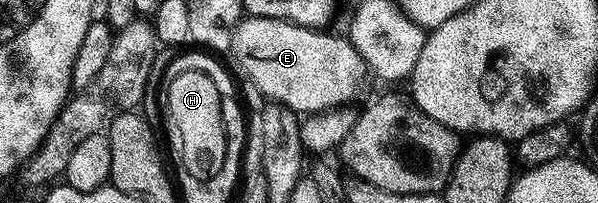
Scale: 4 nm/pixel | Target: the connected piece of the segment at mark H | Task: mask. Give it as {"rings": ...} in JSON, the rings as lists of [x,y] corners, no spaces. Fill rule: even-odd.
{"rings":[[[187,73],[178,75],[165,89],[167,95],[167,140],[171,143],[171,152],[179,159],[180,169],[183,172],[193,174],[193,178],[198,180],[210,180],[225,166],[225,150],[227,149],[227,139],[225,138],[225,126],[223,125],[223,114],[225,105],[217,94],[217,86],[213,86],[213,81],[209,74]]]}

